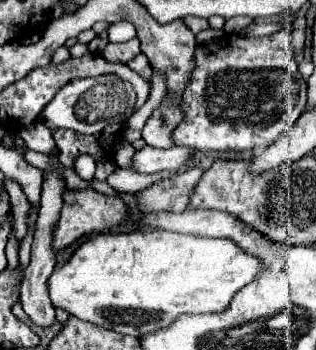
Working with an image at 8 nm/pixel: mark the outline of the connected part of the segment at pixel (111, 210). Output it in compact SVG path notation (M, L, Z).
M64 186L64 196L62 196L64 204L60 210L60 218L54 226L54 248L60 252L64 250L68 244L76 242L78 238L90 234L90 232L104 232L106 228L114 228L118 224L122 224L126 220L126 206L118 196L104 196L98 190L94 190L92 186L86 186L82 190L70 190L68 186Z

